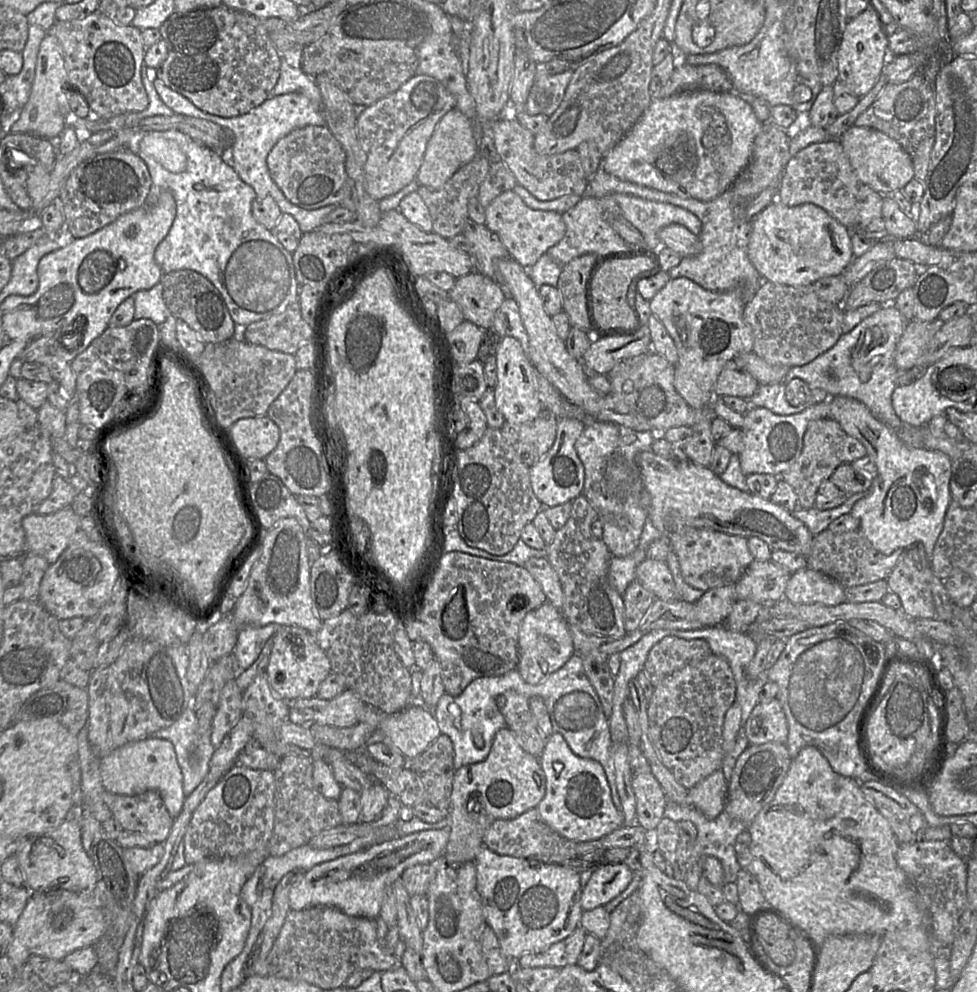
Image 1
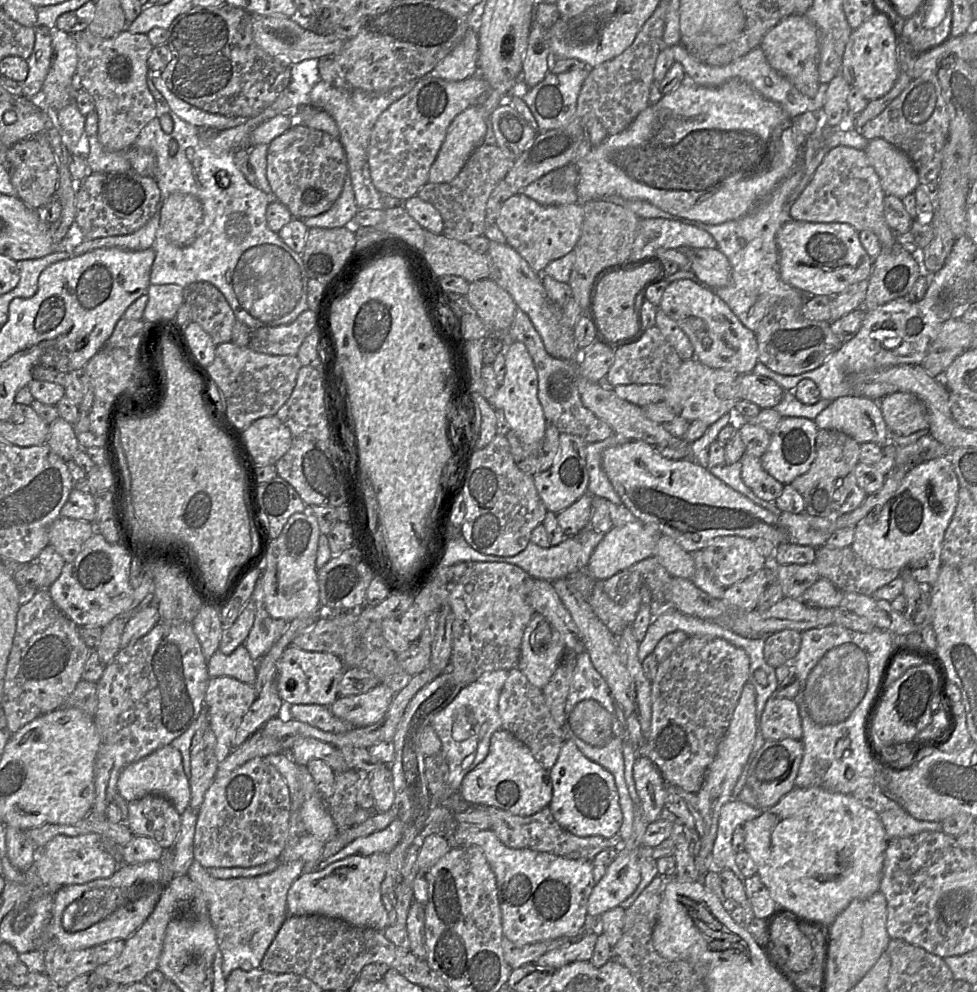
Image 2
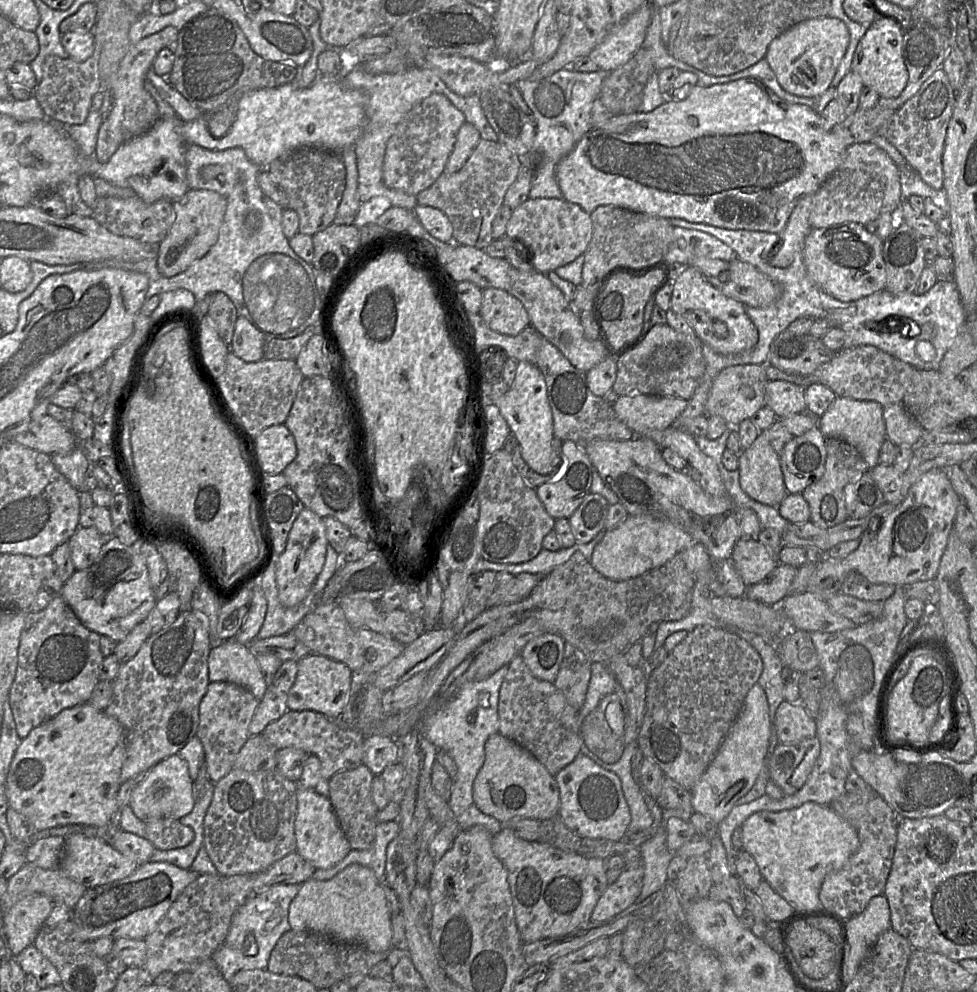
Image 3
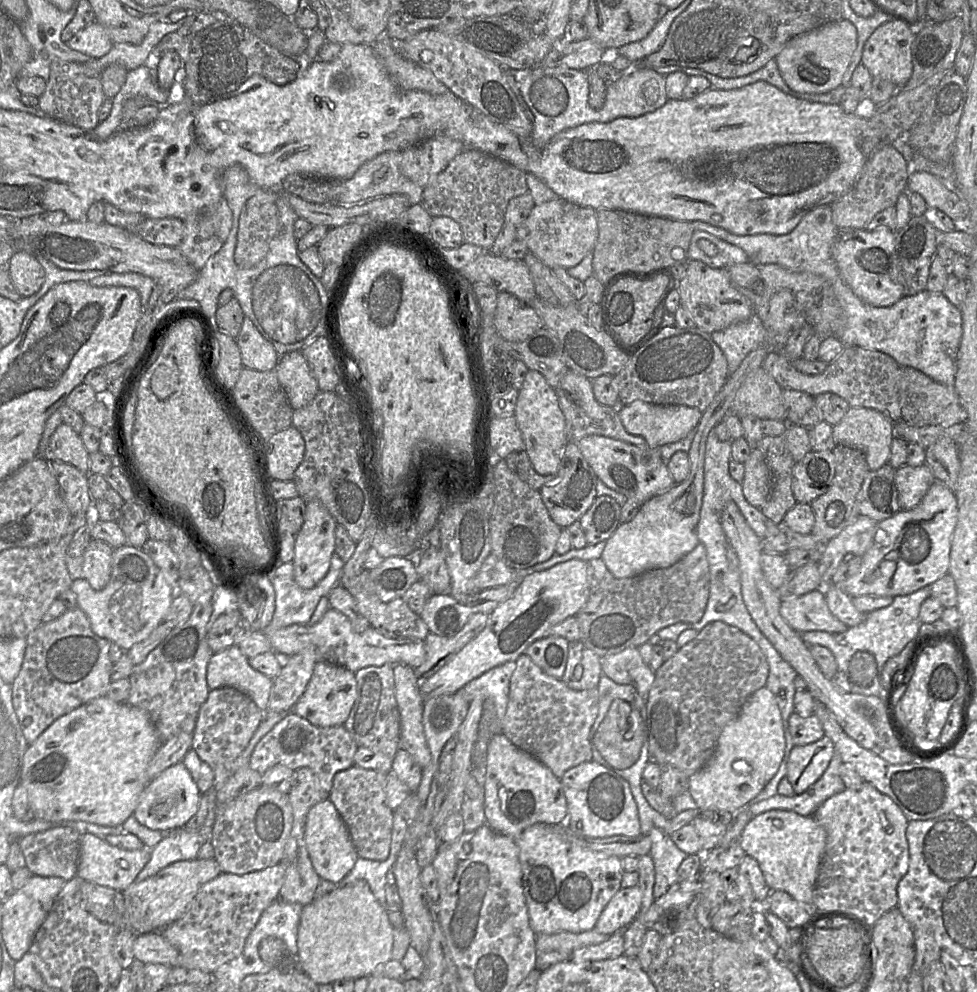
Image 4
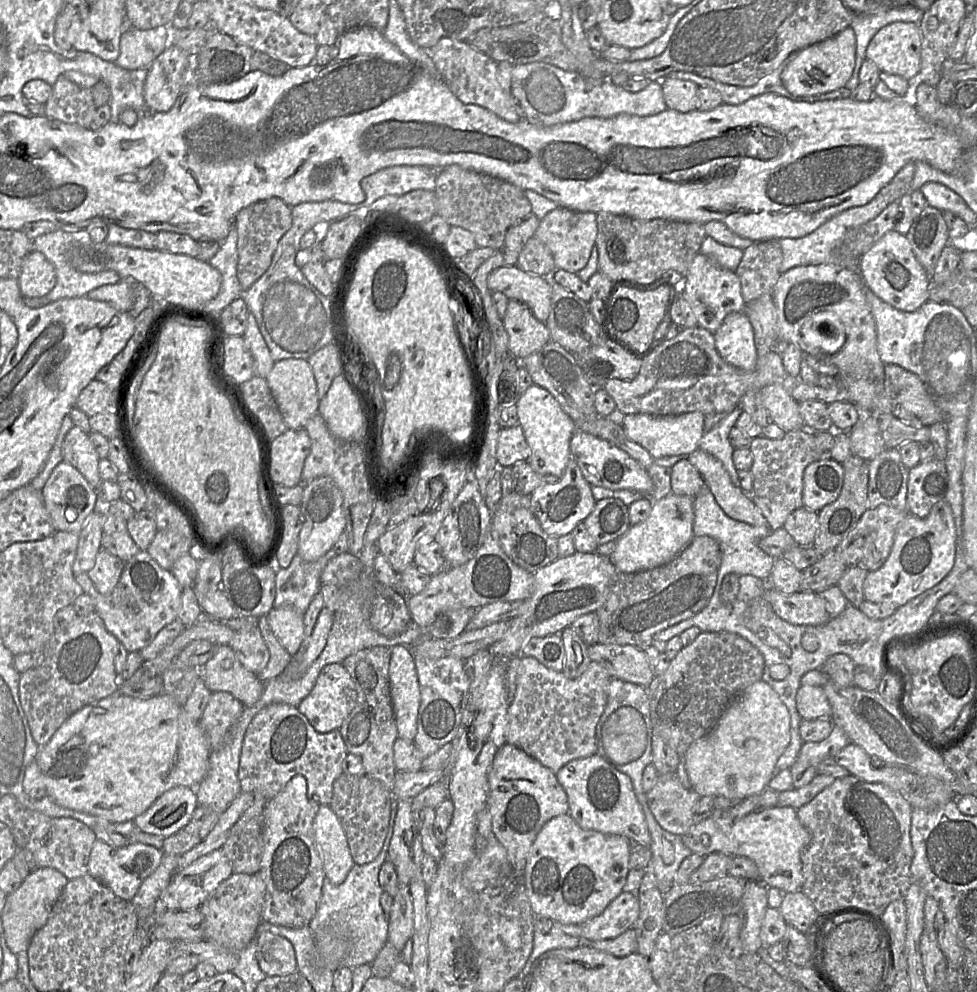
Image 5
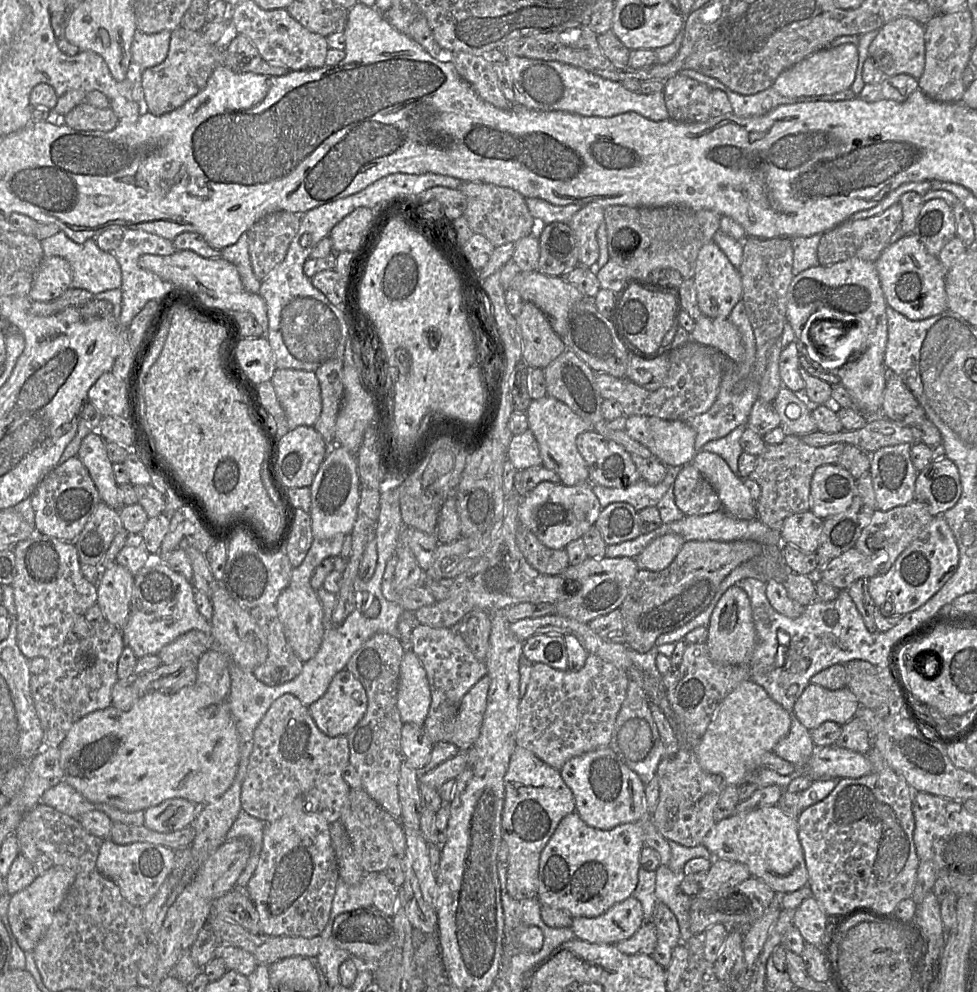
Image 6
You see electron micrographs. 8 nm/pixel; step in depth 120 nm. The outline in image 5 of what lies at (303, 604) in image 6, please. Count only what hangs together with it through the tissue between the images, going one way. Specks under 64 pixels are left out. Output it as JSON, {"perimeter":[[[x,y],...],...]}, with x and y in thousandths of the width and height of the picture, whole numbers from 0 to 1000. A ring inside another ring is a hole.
{"perimeter":[[[280,612],[273,622],[279,637],[300,662],[312,644],[311,620],[300,612]]]}

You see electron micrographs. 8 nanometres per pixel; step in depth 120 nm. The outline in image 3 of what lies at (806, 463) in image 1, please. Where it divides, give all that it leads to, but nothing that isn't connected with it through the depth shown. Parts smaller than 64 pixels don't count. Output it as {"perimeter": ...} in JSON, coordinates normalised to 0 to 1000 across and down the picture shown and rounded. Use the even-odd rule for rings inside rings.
{"perimeter":[[[854,441],[844,442],[844,453],[843,478],[838,484],[826,490],[820,497],[828,510],[829,525],[834,530],[840,532],[853,531],[869,523],[866,514],[864,492],[889,474],[879,455],[862,443]]]}

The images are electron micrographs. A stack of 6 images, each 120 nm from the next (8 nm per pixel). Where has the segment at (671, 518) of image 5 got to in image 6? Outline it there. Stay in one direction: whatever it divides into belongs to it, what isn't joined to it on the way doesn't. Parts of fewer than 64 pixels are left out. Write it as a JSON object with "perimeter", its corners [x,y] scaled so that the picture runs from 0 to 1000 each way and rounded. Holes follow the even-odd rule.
{"perimeter":[[[685,537],[668,544],[649,564],[654,575],[677,576],[692,563],[702,545],[692,537]]]}

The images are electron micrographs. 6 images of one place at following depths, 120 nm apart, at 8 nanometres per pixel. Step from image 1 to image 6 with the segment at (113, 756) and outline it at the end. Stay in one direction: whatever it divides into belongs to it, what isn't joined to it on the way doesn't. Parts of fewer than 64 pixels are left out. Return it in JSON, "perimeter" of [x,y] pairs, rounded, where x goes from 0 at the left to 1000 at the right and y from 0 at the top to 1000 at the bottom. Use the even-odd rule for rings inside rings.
{"perimeter":[[[175,804],[147,818],[147,832],[158,838],[174,840],[186,837],[201,825],[204,814],[187,804]]]}

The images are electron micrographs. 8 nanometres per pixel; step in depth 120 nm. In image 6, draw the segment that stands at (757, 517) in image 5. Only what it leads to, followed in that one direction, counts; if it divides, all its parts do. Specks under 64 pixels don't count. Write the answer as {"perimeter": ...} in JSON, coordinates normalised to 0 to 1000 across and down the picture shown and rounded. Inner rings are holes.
{"perimeter":[[[718,454],[712,457],[708,468],[728,487],[737,502],[739,513],[746,519],[757,524],[775,522],[774,508],[767,494],[739,461]]]}

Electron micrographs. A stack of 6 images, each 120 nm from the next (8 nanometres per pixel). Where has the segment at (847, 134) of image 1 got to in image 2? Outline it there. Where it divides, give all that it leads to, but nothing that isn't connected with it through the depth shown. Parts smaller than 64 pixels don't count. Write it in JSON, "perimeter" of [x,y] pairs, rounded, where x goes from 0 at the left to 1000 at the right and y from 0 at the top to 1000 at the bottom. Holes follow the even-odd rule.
{"perimeter":[[[903,139],[890,140],[884,152],[907,197],[923,201],[936,194],[941,185],[940,175],[927,154]]]}

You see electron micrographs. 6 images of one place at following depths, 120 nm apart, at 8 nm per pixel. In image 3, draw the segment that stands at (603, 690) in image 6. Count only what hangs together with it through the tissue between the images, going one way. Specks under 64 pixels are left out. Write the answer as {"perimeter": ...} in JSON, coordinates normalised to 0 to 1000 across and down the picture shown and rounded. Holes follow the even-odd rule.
{"perimeter":[[[533,659],[520,669],[520,677],[512,693],[510,722],[511,739],[539,755],[567,783],[595,759],[593,716],[581,709],[566,688],[547,681]]]}

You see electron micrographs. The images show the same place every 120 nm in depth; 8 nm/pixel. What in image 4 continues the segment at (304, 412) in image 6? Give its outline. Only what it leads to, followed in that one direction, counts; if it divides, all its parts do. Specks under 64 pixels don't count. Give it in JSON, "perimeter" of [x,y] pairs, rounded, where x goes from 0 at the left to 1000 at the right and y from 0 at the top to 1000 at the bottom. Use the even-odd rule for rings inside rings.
{"perimeter":[[[308,354],[288,358],[281,373],[301,413],[316,407],[325,397],[324,383]]]}

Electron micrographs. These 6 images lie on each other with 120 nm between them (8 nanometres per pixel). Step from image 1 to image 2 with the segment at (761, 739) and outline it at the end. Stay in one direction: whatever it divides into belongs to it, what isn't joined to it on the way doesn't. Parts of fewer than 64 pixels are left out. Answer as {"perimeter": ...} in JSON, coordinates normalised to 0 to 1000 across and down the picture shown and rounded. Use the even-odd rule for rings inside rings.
{"perimeter":[[[788,703],[783,709],[776,736],[783,746],[820,746],[821,730],[812,705]]]}

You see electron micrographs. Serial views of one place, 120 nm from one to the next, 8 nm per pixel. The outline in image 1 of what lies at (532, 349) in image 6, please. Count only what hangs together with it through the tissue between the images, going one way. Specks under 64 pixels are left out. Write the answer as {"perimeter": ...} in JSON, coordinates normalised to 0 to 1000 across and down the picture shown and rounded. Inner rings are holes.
{"perimeter":[[[487,272],[468,280],[465,289],[459,294],[471,309],[475,322],[493,333],[504,331],[506,319],[519,299],[519,295],[511,286]]]}

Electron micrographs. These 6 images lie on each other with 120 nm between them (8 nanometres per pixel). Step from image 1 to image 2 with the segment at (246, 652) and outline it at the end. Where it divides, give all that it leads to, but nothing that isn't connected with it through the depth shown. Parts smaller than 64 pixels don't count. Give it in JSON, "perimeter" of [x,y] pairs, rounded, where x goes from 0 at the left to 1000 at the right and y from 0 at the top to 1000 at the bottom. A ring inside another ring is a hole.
{"perimeter":[[[268,580],[262,586],[257,604],[262,610],[261,624],[249,650],[262,667],[266,666],[292,637],[297,626],[278,623],[271,614]]]}

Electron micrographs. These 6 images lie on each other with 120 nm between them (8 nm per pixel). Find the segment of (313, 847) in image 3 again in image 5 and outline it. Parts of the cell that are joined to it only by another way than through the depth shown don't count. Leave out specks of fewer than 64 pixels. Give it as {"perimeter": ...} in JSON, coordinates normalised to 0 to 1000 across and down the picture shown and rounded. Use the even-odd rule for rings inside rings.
{"perimeter":[[[328,811],[320,838],[334,886],[342,892],[350,891],[363,870],[352,835],[338,811]]]}

